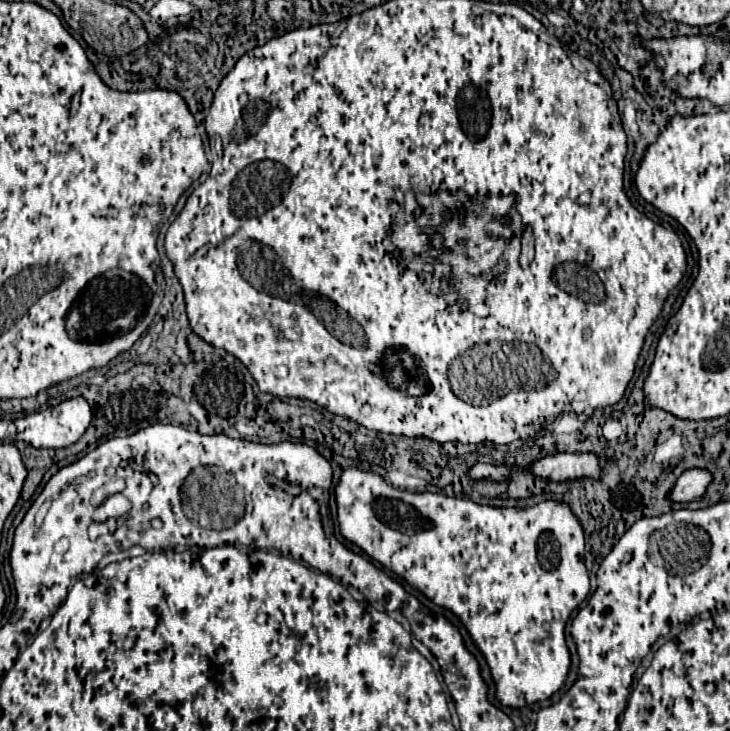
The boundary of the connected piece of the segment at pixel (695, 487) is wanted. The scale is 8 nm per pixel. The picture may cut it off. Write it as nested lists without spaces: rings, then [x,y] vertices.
[[[694,468],[694,470],[686,470],[686,472],[678,478],[674,490],[670,492],[670,498],[672,498],[674,502],[698,500],[698,498],[704,496],[704,490],[706,490],[706,486],[710,484],[710,480],[712,480],[712,476],[710,476],[710,472],[706,472],[706,470],[696,470],[696,468]]]

